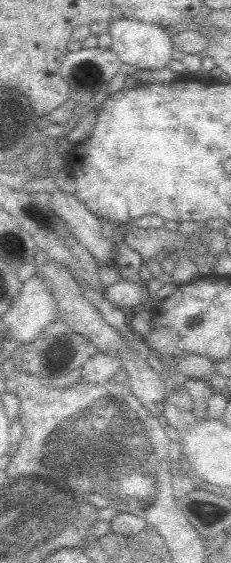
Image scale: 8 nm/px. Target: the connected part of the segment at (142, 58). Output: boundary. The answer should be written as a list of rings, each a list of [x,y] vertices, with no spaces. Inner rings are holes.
[[[116,19],[110,23],[110,35],[112,35],[112,51],[116,51],[117,57],[124,63],[138,65],[140,69],[157,69],[160,73],[169,65],[172,60],[172,39],[166,35],[164,29],[158,25],[144,27],[146,23],[136,21],[136,19]]]

